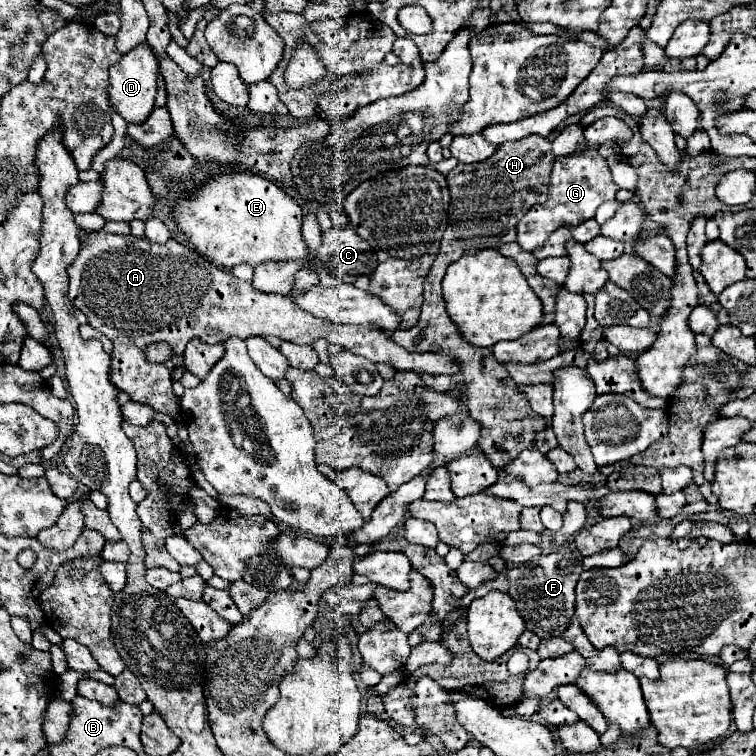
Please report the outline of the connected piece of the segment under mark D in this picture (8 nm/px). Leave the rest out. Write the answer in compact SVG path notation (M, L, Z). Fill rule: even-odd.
M146 41L138 43L138 47L134 47L126 55L122 55L122 59L110 67L110 105L128 123L146 121L146 117L154 109L158 75L160 75L160 65L158 65L158 59L156 59L150 43L146 43Z

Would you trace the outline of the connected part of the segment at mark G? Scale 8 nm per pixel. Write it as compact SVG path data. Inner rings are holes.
M610 116L606 119L598 119L584 128L584 149L582 151L576 151L566 157L556 157L552 175L550 175L548 201L542 205L534 205L530 211L526 211L526 215L516 225L516 233L518 233L516 241L522 249L526 249L530 253L536 251L538 247L542 247L546 243L546 239L558 227L580 225L582 221L594 217L596 207L602 201L614 199L618 185L612 181L608 163L604 157L600 157L598 149L600 149L600 145L604 145L608 141L626 141L626 139L630 139L630 135L632 135L632 129L618 117Z

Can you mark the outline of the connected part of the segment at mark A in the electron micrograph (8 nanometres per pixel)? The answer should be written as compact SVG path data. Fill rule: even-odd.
M92 231L84 239L84 247L78 259L72 263L70 271L70 291L68 297L80 311L90 311L90 325L110 337L114 343L112 351L112 383L126 391L132 401L148 403L156 411L170 415L174 421L180 419L180 403L172 391L170 373L174 367L182 365L182 355L186 343L192 337L200 337L206 343L226 341L230 337L248 339L252 335L276 335L284 341L292 341L298 345L312 345L316 339L326 339L332 345L342 345L344 349L352 351L354 355L366 357L372 363L386 363L396 371L414 371L414 373L440 373L440 375L454 375L458 371L458 363L454 359L446 359L446 355L438 353L414 353L398 347L392 343L390 335L382 329L368 327L368 325L340 325L330 323L326 319L318 319L300 307L294 307L292 297L288 295L270 295L258 293L252 289L250 281L240 281L232 273L222 271L214 263L206 261L198 251L170 239L170 243L156 245L150 243L146 237L134 235L108 235L104 231ZM150 343L168 343L172 347L172 357L164 363L152 363L144 357L144 349Z

